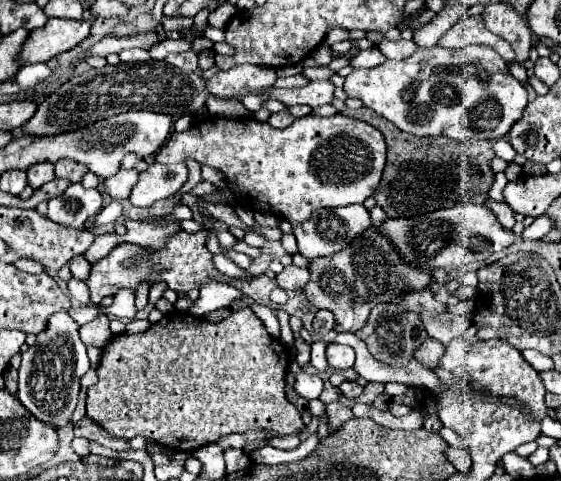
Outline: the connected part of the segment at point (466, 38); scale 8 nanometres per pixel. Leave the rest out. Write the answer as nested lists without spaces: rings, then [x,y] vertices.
[[[469,16],[457,22],[441,40],[439,46],[443,48],[465,48],[469,44],[485,44],[491,46],[505,62],[513,60],[513,48],[493,32],[483,26],[481,16]]]

